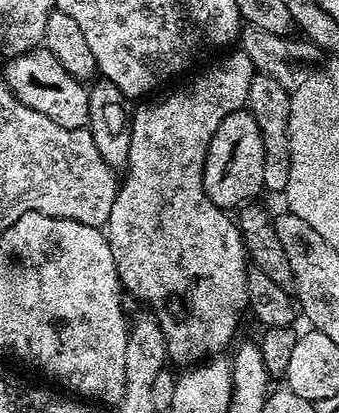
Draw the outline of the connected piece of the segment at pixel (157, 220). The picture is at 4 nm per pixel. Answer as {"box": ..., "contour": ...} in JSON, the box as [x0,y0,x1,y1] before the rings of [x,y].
{"box":[106,52,258,367],"contour":[[[235,52],[221,63],[220,69],[194,78],[177,93],[153,105],[144,105],[131,114],[128,178],[125,181],[123,178],[119,186],[106,226],[110,255],[114,255],[121,286],[149,305],[145,306],[158,319],[162,335],[166,335],[169,358],[183,367],[192,367],[223,354],[220,352],[231,343],[240,325],[240,316],[248,309],[250,260],[240,226],[233,218],[231,221],[228,218],[231,216],[217,207],[204,190],[204,164],[210,139],[214,139],[214,131],[218,131],[226,115],[247,106],[250,83],[258,72],[250,55]]]}

